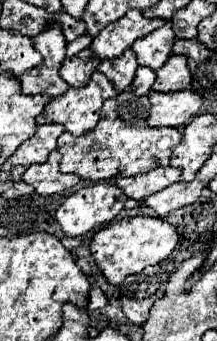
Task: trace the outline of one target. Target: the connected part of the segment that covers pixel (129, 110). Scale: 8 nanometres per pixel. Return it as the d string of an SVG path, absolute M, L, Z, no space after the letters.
M131 90L119 92L115 98L103 104L101 122L87 134L75 138L69 132L63 132L57 140L57 150L61 152L61 170L73 172L83 180L103 182L111 180L117 174L137 176L145 174L159 166L169 166L173 148L181 142L181 132L177 128L151 128L147 126L149 118L149 98L137 98Z

